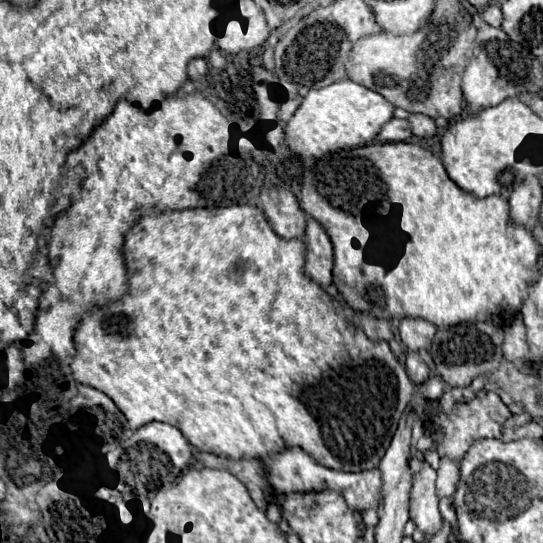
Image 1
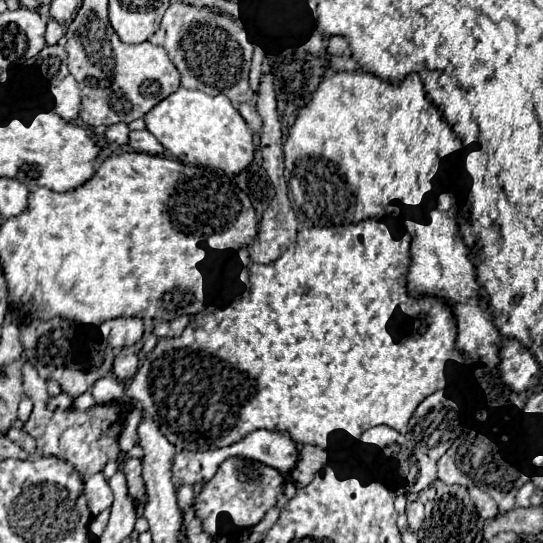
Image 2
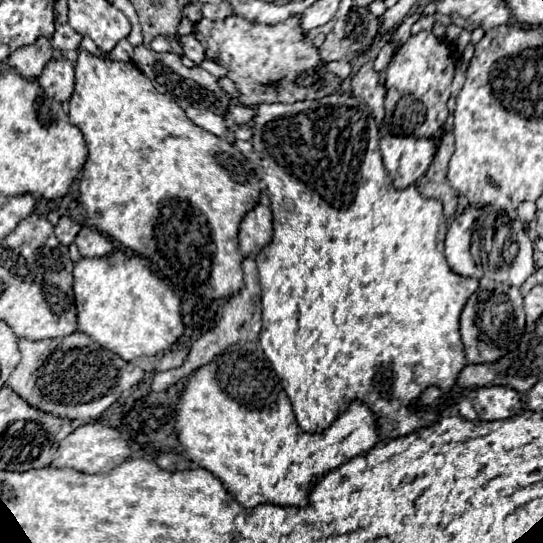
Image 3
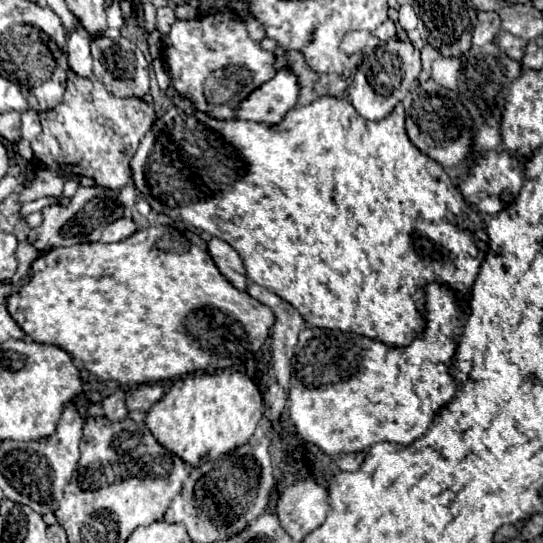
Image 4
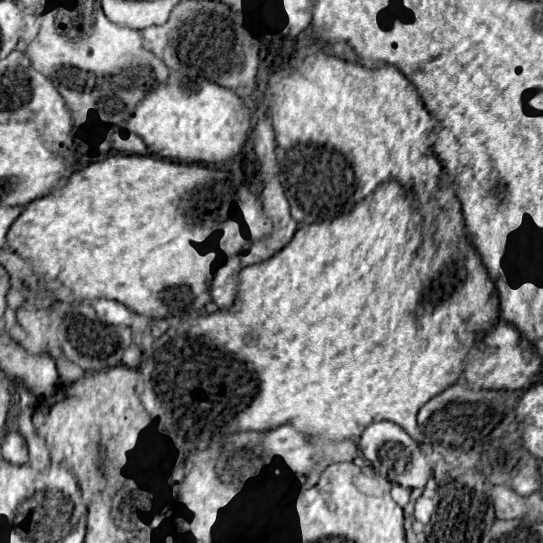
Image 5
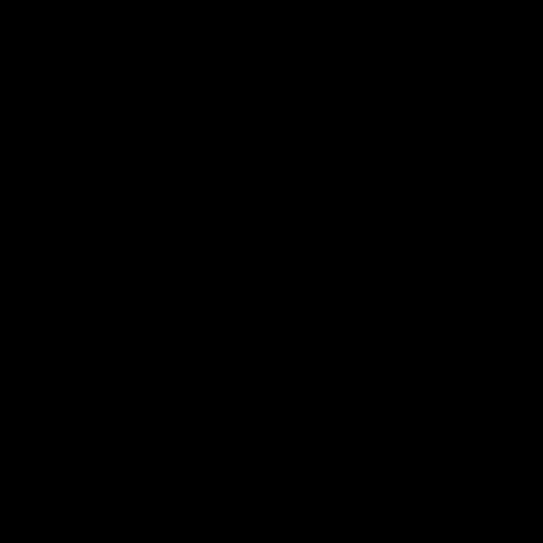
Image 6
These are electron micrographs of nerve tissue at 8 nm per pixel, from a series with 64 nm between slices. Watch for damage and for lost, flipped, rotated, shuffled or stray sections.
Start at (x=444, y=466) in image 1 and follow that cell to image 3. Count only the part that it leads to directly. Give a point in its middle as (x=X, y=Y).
(x=322, y=12)

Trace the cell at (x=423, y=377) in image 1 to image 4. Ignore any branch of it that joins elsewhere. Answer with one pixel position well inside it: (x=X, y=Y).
(x=127, y=195)

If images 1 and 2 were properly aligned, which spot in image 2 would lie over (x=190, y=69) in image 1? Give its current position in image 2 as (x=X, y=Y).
(x=346, y=45)

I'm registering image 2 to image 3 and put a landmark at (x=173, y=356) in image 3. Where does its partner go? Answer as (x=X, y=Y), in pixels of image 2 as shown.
(x=256, y=132)

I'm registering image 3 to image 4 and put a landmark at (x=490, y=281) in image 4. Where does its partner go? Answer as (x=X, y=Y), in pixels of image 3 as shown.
(x=400, y=451)

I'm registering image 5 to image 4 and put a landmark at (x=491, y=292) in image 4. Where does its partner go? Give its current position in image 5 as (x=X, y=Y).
(x=484, y=224)

